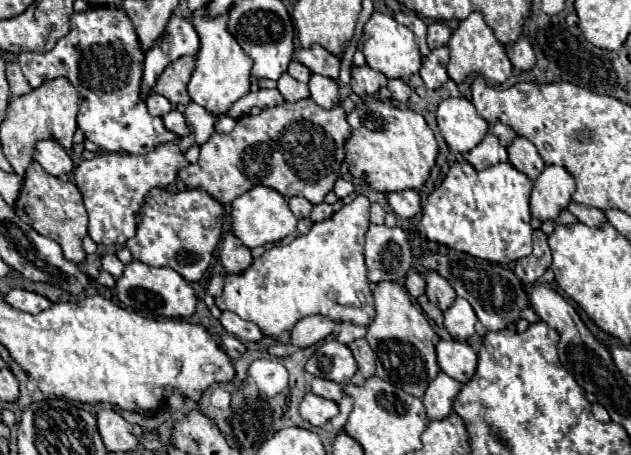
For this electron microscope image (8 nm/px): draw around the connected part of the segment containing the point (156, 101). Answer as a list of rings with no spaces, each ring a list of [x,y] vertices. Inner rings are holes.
[[[152,92],[152,94],[148,96],[146,106],[148,106],[148,112],[154,114],[154,116],[164,116],[164,114],[168,114],[168,112],[172,110],[172,104],[170,104],[164,96],[160,96],[160,94],[156,94],[156,92]]]

